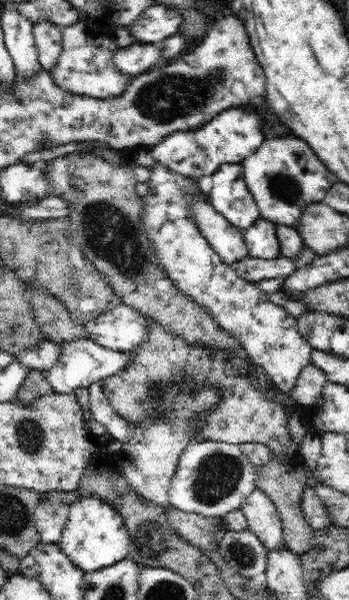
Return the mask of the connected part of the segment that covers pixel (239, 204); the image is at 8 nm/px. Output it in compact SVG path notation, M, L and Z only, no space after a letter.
M224 163L211 175L212 189L206 194L210 205L240 230L261 218L253 195L245 182L241 164Z

